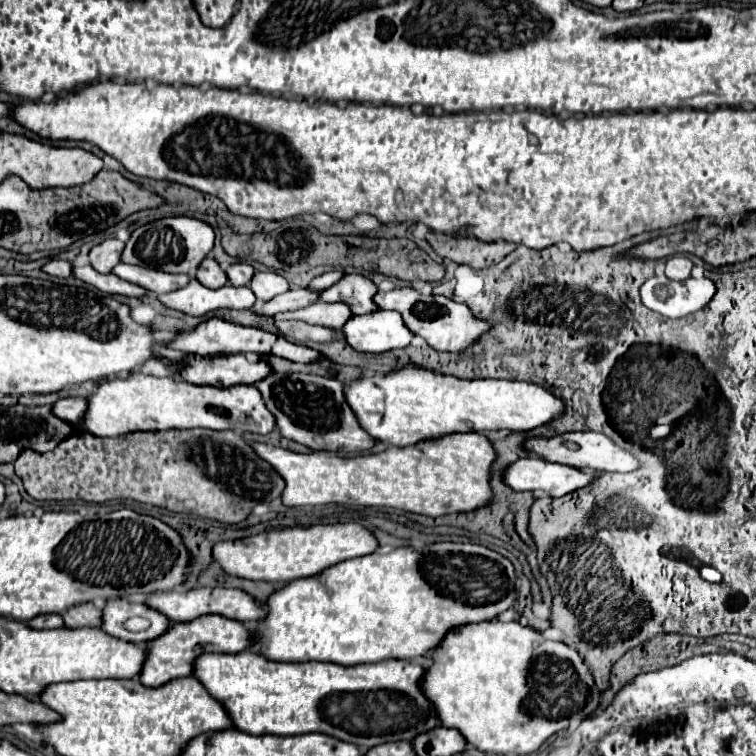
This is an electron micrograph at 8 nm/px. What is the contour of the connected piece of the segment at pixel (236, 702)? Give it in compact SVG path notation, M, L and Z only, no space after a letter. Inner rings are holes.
M246 648L242 653L204 653L194 661L194 677L206 685L212 697L218 697L226 705L226 713L234 721L238 731L250 735L302 735L302 733L326 733L340 741L354 743L362 753L374 745L388 741L412 741L418 733L440 725L434 707L420 693L418 681L424 669L416 663L388 659L378 663L338 665L338 663L274 663L266 657Z

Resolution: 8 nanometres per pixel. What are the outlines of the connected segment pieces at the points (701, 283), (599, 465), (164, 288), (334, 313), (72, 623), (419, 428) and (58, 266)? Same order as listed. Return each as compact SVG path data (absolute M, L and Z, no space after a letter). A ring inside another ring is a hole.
M666 275L650 277L642 287L642 303L670 319L688 317L702 311L716 293L716 285L708 277L688 277L684 281L672 281Z
M582 431L582 433L562 433L554 437L530 437L522 445L528 453L534 453L550 463L562 463L578 469L594 469L594 471L632 471L638 467L638 461L614 445L606 435L594 433L594 431Z
M120 263L118 267L114 267L112 273L122 277L124 281L146 287L148 291L156 295L180 289L182 285L186 285L186 281L190 281L190 275L170 275L170 273L162 273L156 269L146 269L138 265L126 265L126 263Z
M316 301L304 309L298 311L288 311L288 313L276 313L274 319L298 319L298 321L306 321L310 325L322 325L322 327L330 327L330 329L342 329L342 325L346 325L346 321L352 317L350 307L342 305L342 303L324 303L324 301Z
M88 601L88 603L82 603L82 605L70 607L66 613L62 613L62 619L64 619L64 625L70 627L70 629L86 627L86 625L100 627L100 615L102 615L102 609Z
M408 363L400 369L392 369L384 377L372 375L372 377L360 377L356 381L350 381L344 389L346 403L350 409L354 409L354 415L358 417L358 423L366 433L370 433L374 439L380 439L386 445L414 445L422 439L442 437L456 431L528 431L534 427L540 427L548 423L550 419L562 415L562 401L548 393L546 389L526 383L526 381L506 381L506 379L460 379L454 375L442 375L434 373L426 367L420 367L416 363Z
M64 259L48 261L42 269L46 273L50 273L50 275L56 275L56 277L72 277L72 263L70 261L64 261Z

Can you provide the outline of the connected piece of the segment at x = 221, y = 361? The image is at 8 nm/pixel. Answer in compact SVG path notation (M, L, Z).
M180 355L180 357L158 357L158 361L178 373L184 381L196 385L254 385L272 373L272 369L260 359L246 359L246 355L230 357L198 357L198 355Z

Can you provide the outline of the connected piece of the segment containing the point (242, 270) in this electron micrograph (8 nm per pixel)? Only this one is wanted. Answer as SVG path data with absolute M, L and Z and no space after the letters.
M234 263L226 269L226 273L228 273L228 279L234 287L246 287L246 285L250 285L256 271L250 263Z

